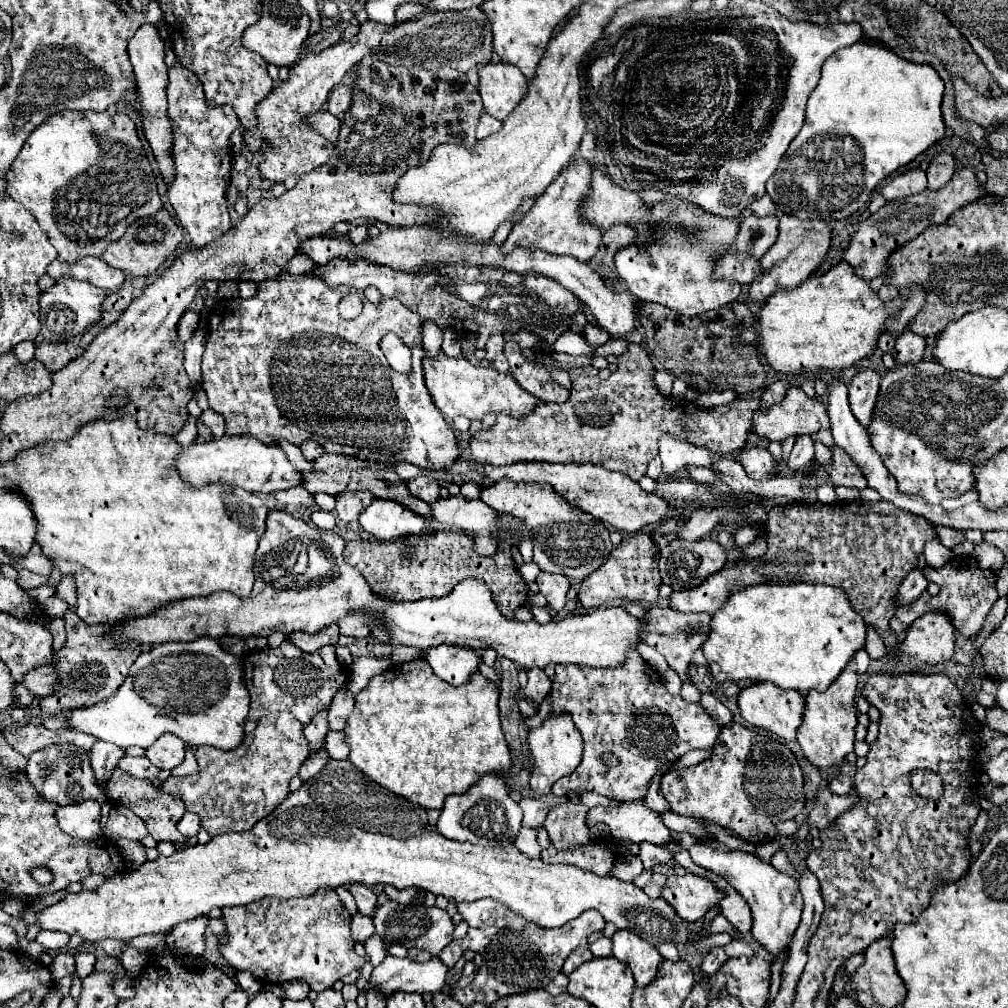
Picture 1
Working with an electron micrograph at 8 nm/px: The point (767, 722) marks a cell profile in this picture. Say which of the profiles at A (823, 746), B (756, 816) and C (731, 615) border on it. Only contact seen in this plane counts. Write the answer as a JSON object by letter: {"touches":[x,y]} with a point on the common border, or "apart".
{"A":{"touches":[802,717]},"B":{"touches":[769,731]},"C":{"touches":[780,686]}}

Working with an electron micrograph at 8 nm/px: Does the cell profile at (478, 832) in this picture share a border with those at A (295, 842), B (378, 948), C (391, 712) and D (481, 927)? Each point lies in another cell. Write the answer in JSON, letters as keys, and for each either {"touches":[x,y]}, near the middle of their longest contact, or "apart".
{"A":{"touches":[469,842]},"B":"apart","C":{"touches":[472,786]},"D":"apart"}

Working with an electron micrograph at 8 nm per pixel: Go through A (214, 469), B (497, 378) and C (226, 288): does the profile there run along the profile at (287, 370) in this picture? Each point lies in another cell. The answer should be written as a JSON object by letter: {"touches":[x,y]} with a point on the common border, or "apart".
{"A":{"touches":[254,438]},"B":{"touches":[428,392]},"C":{"touches":[229,298]}}

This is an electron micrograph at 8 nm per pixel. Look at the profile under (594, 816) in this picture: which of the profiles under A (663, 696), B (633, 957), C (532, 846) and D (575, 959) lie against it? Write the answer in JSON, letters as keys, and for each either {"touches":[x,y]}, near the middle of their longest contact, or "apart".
{"A":{"touches":[632,800]},"B":"apart","C":"apart","D":"apart"}

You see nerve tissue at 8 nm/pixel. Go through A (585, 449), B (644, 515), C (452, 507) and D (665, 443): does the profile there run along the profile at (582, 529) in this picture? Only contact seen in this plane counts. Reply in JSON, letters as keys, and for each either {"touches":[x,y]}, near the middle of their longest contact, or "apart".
{"A":"apart","B":{"touches":[561,495]},"C":{"touches":[488,505]},"D":"apart"}

